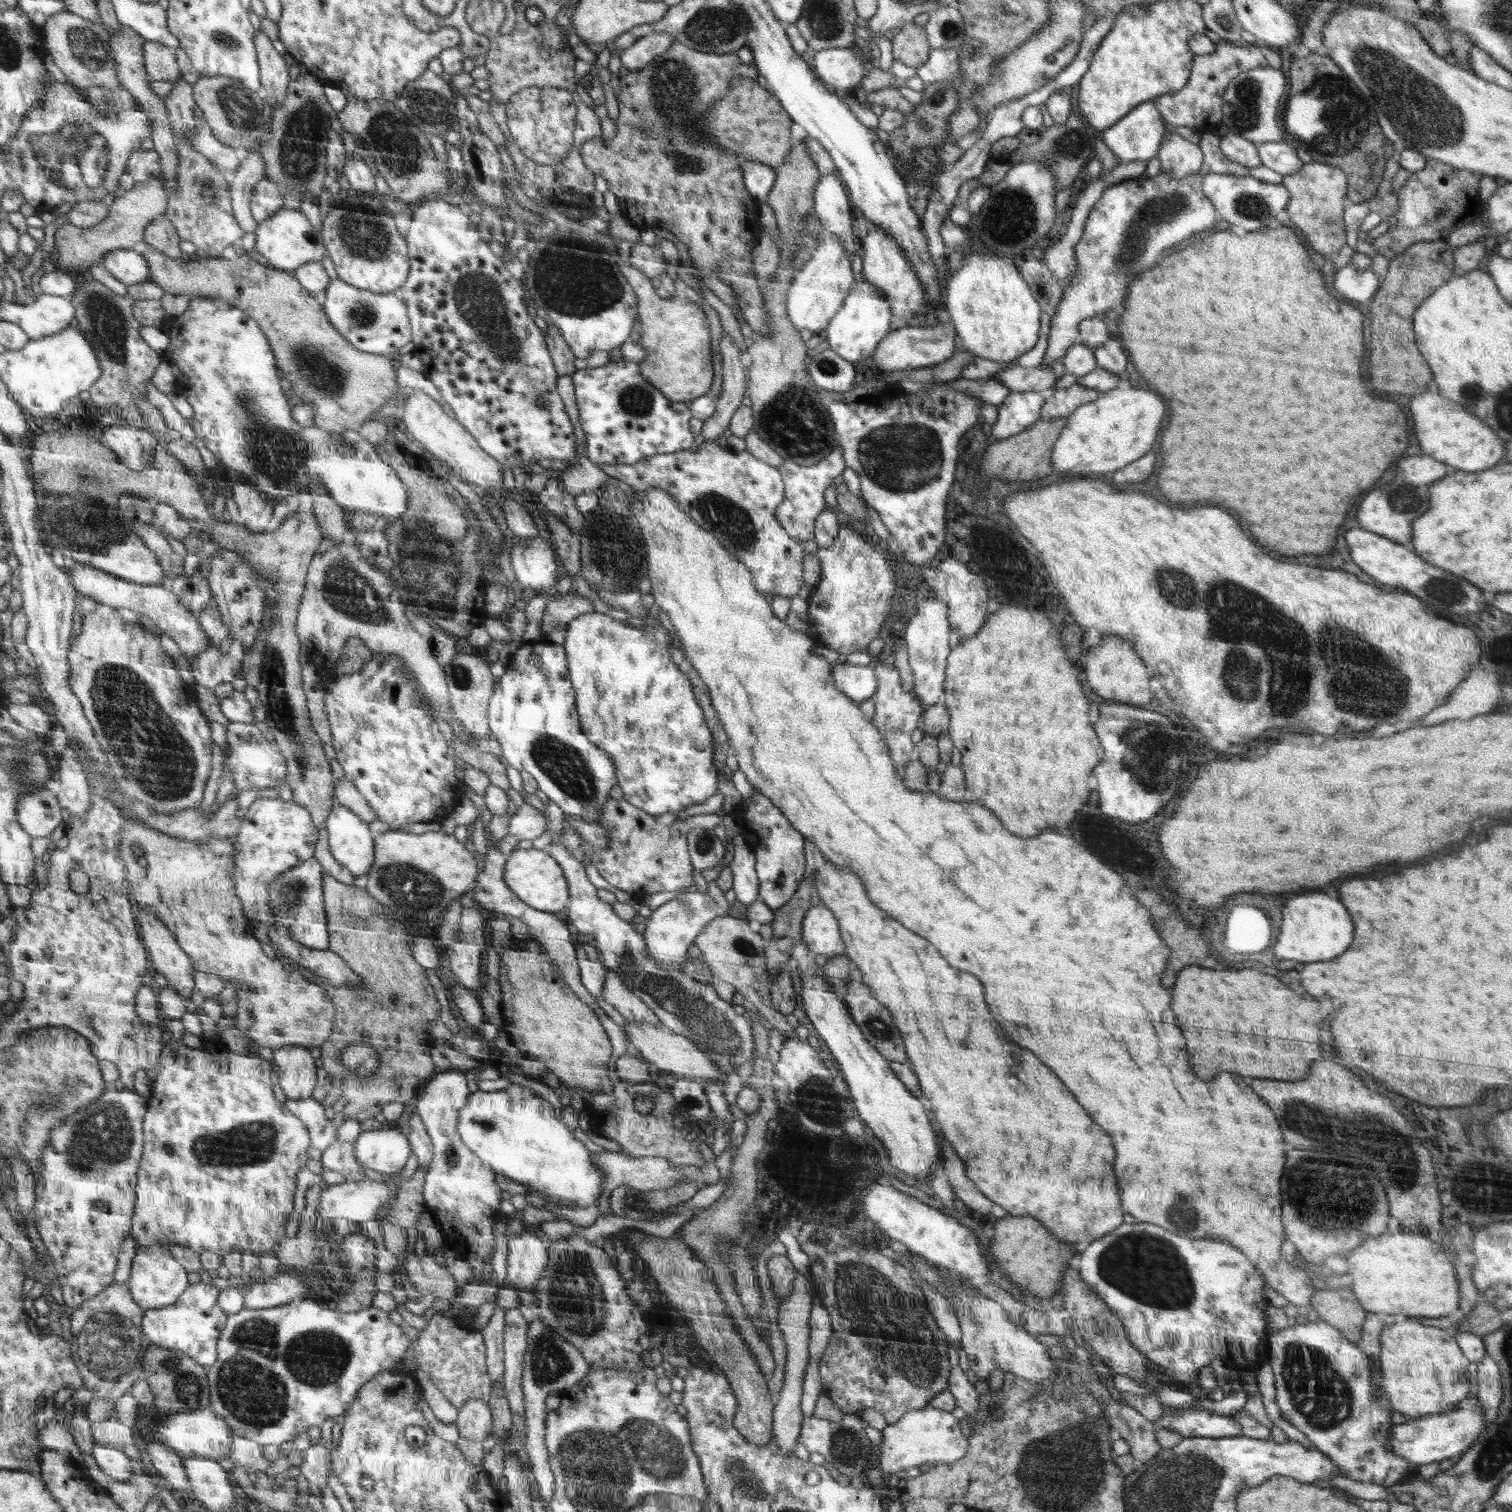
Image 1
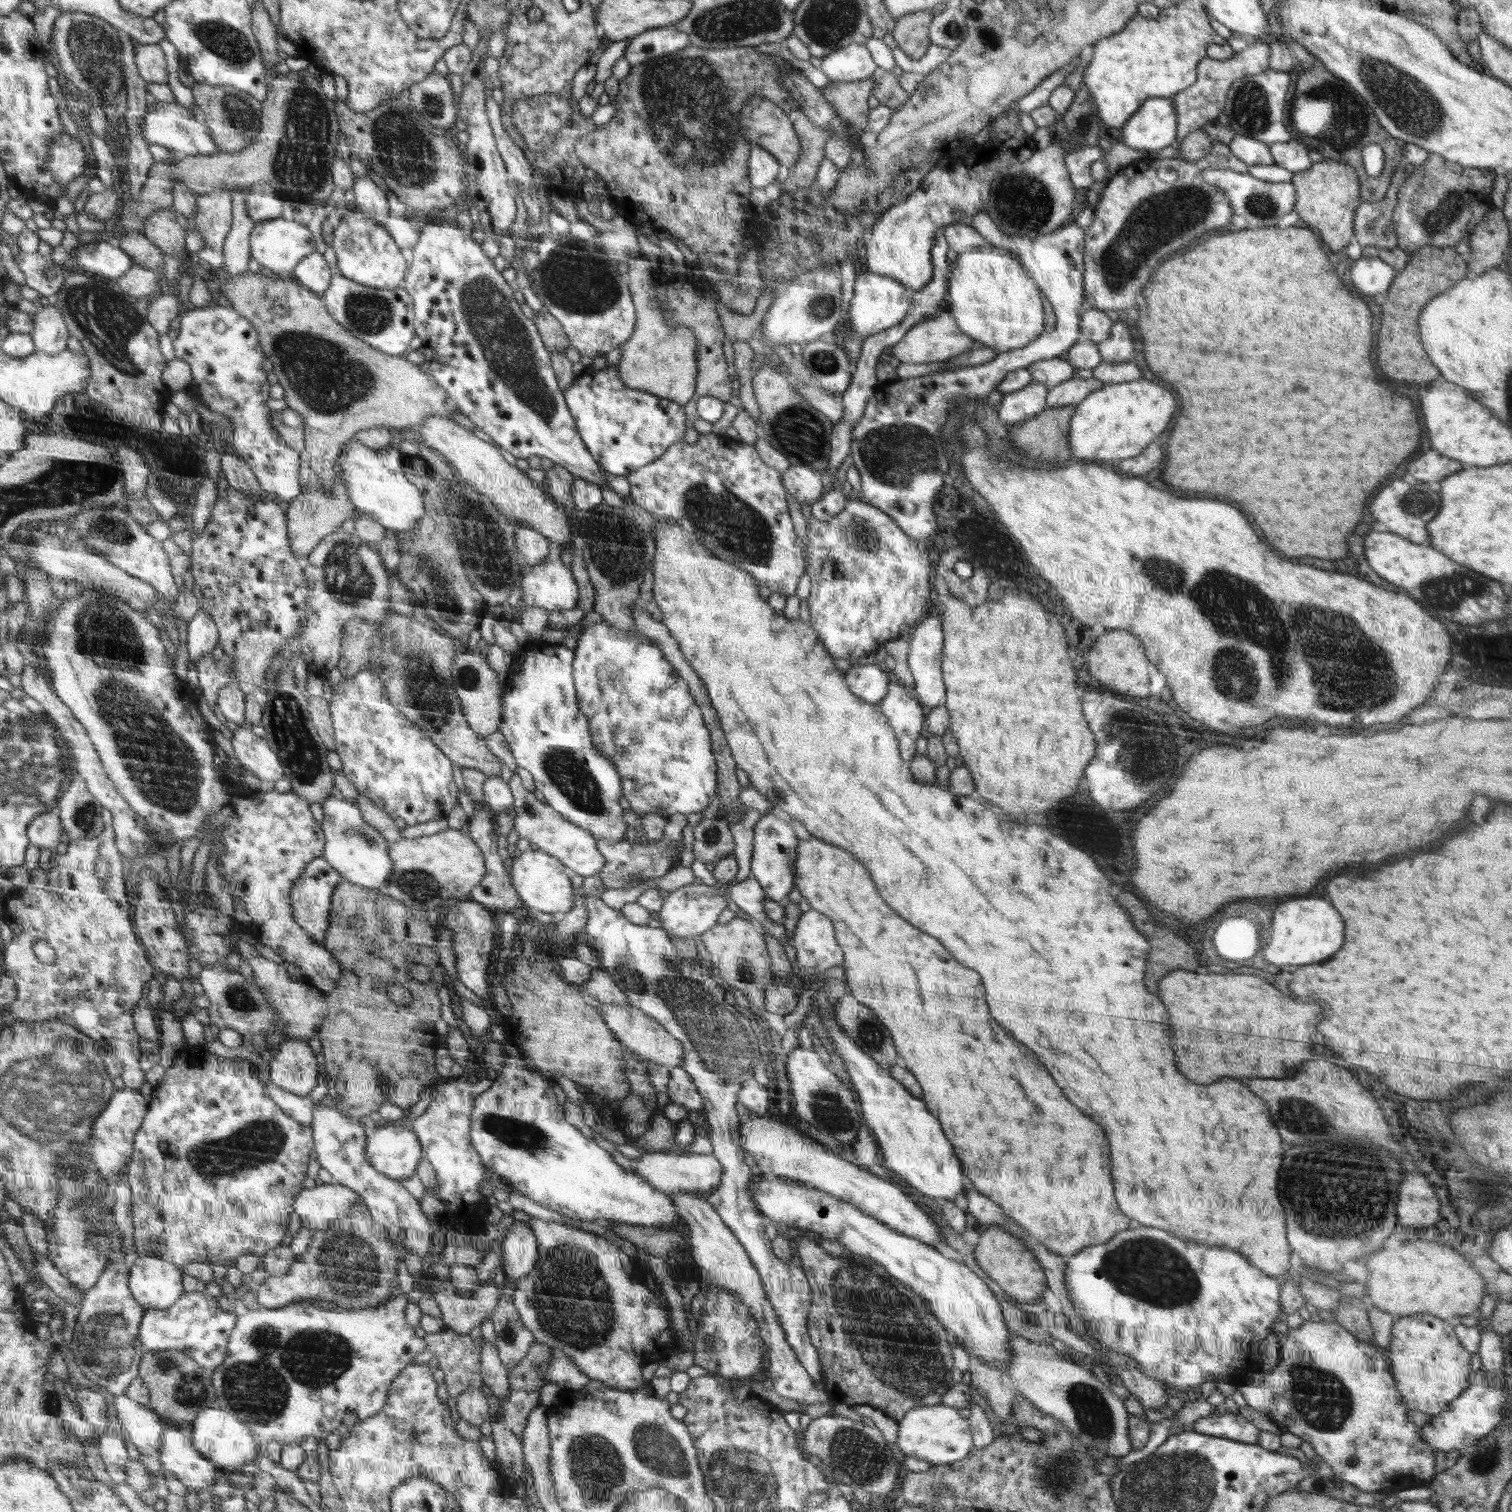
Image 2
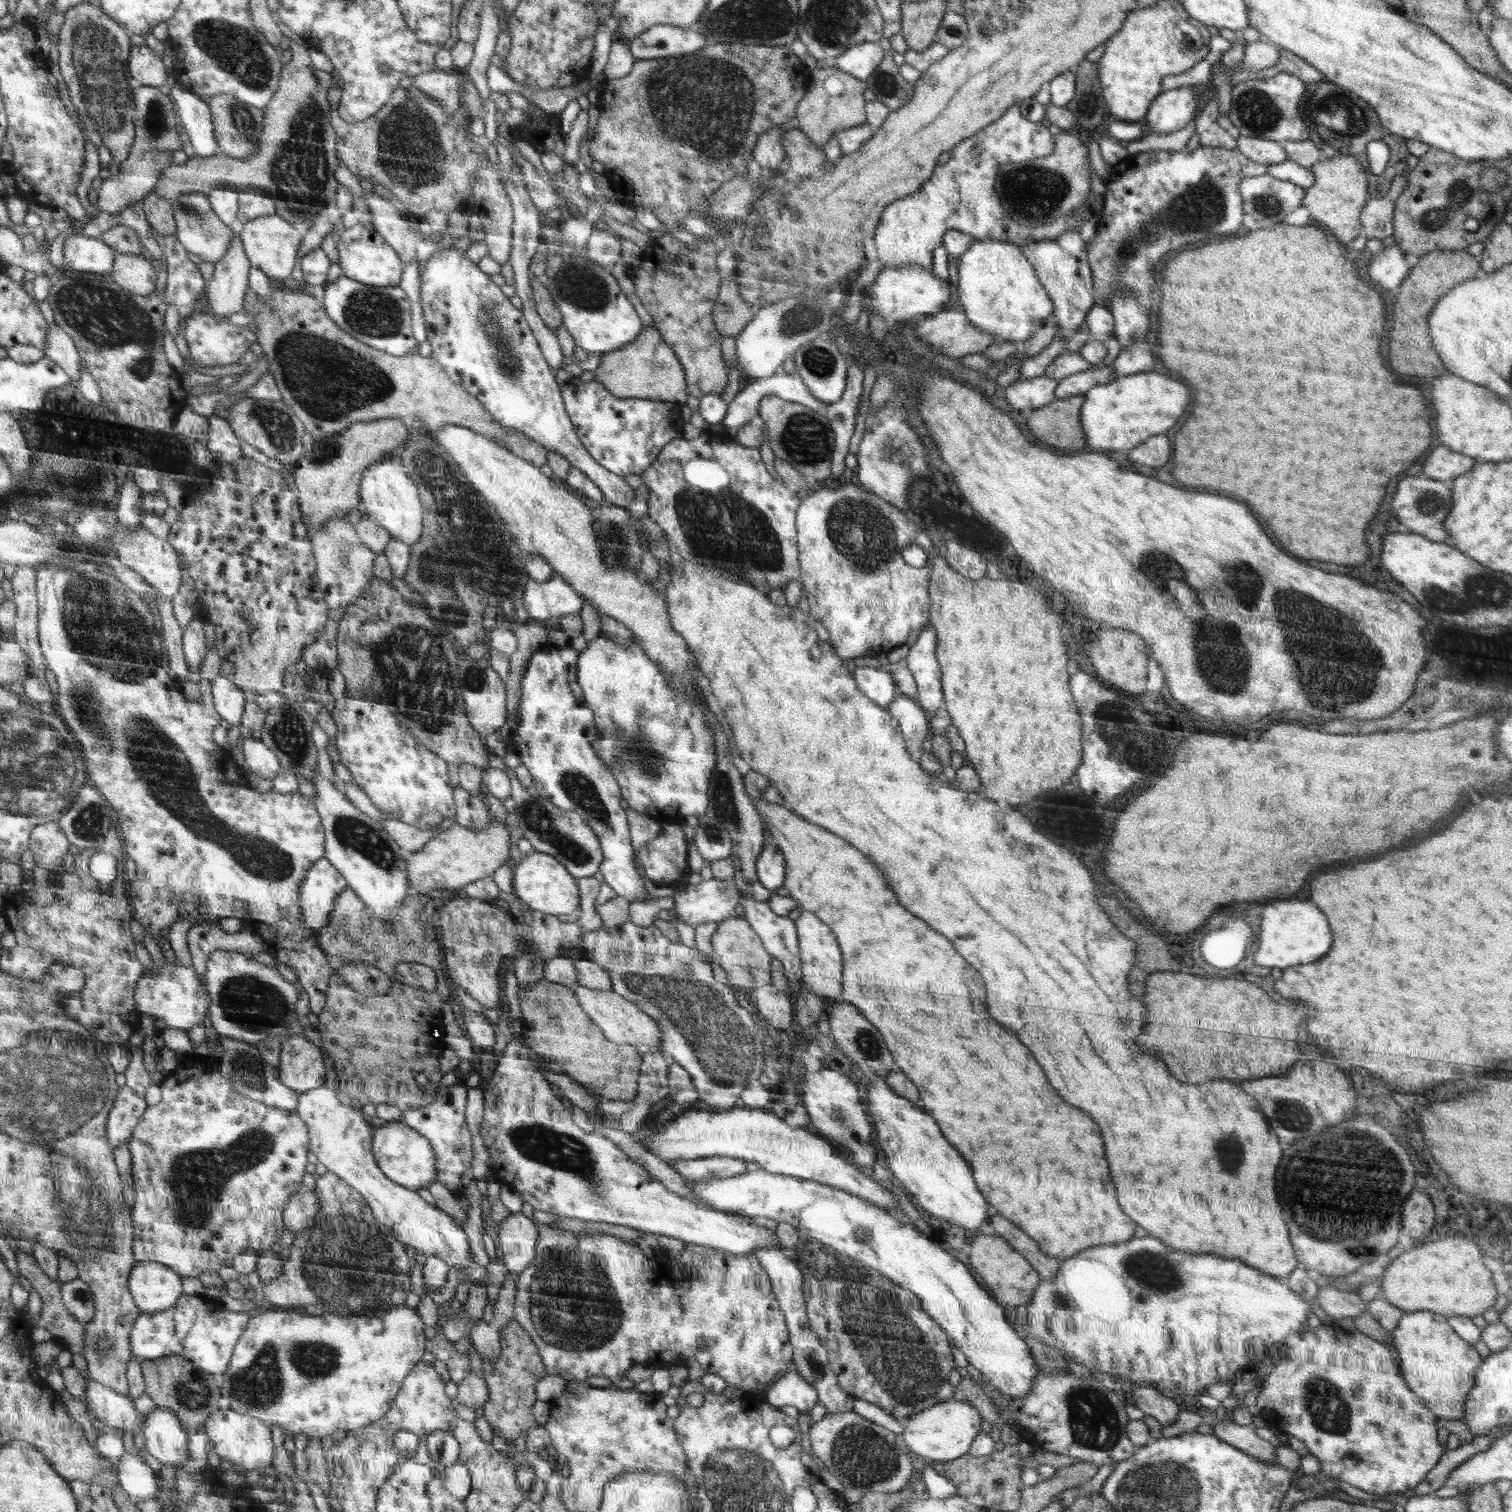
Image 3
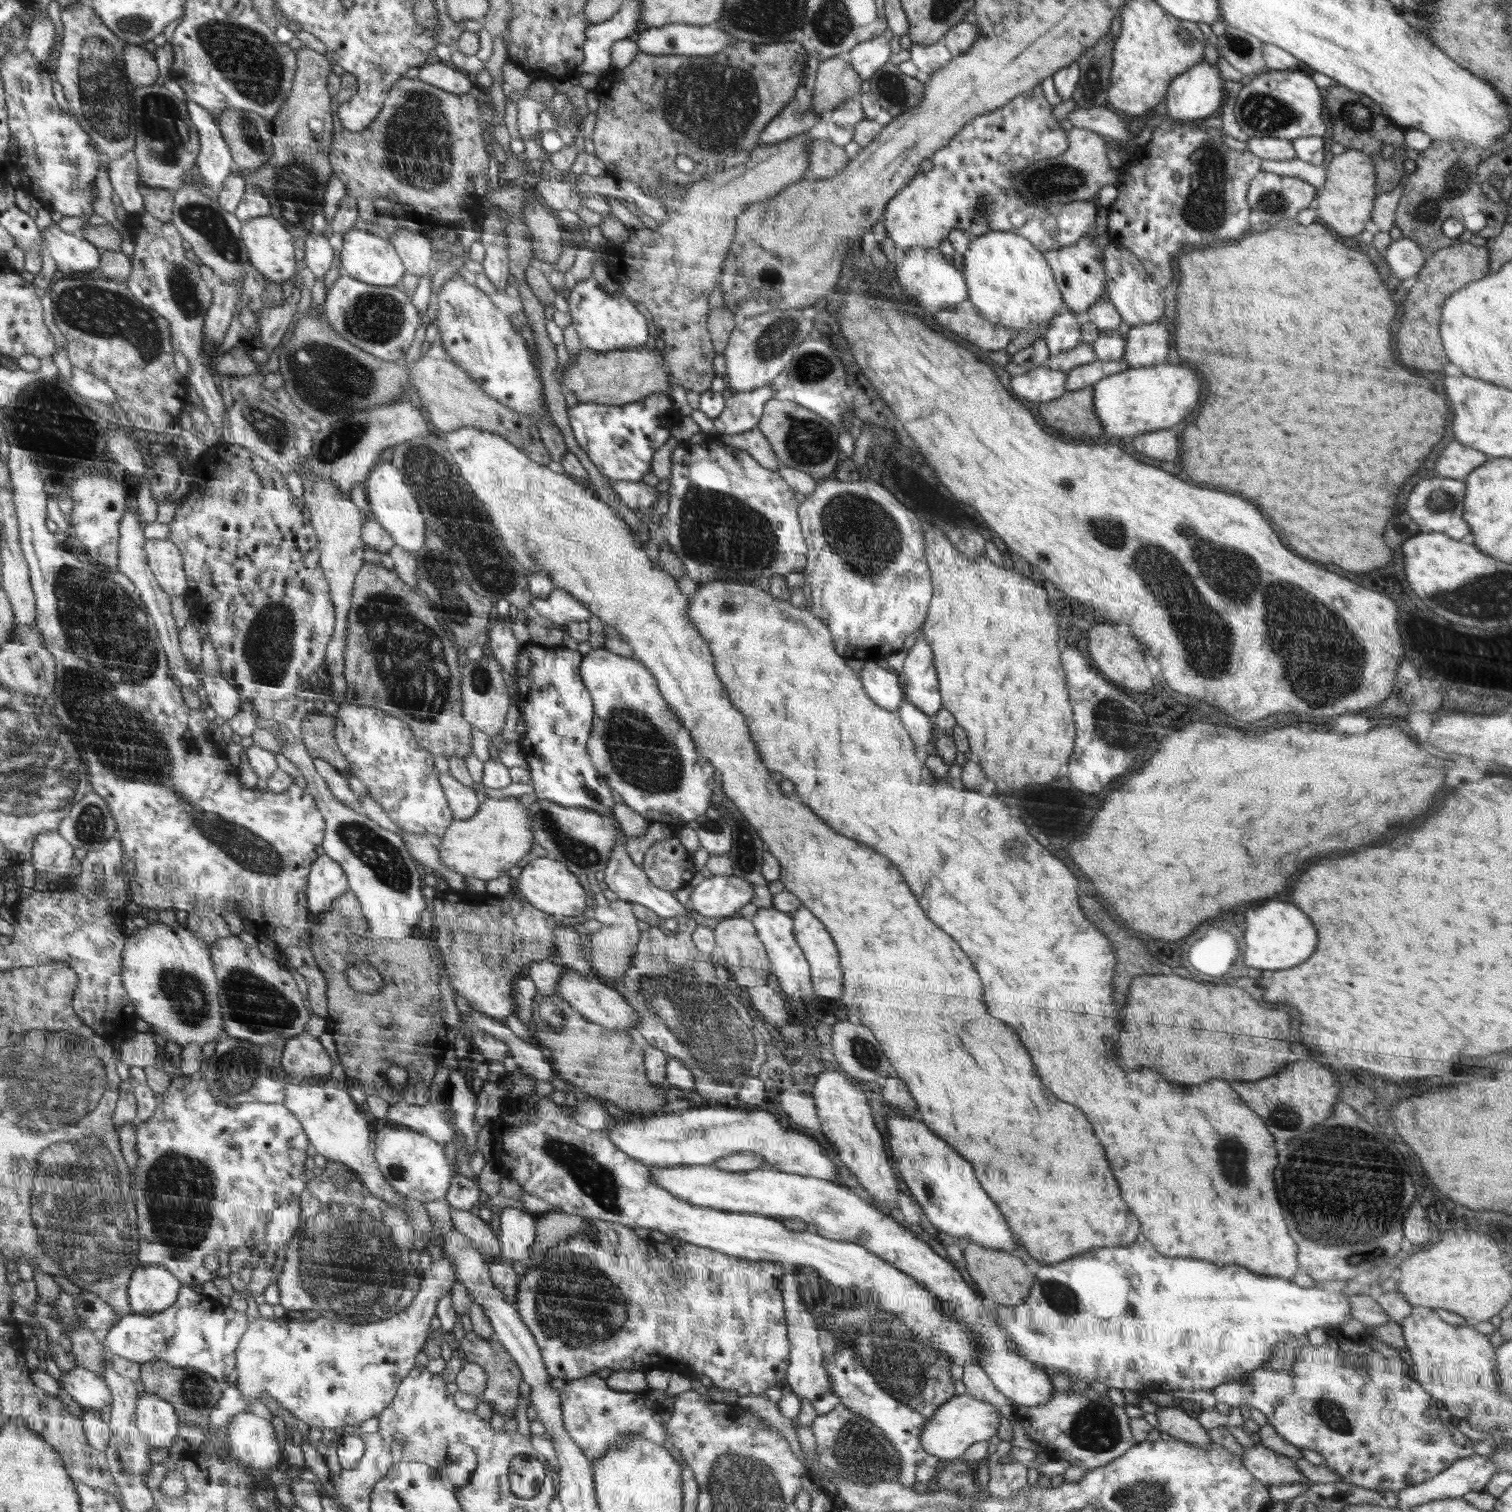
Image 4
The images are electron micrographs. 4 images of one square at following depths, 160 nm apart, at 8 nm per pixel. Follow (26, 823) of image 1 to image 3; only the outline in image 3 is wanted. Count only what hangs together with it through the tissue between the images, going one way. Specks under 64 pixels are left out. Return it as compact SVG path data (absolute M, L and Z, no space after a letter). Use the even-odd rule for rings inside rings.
M59 822L40 824L32 835L31 851L37 866L49 871L64 866L64 856L72 848L72 843Z

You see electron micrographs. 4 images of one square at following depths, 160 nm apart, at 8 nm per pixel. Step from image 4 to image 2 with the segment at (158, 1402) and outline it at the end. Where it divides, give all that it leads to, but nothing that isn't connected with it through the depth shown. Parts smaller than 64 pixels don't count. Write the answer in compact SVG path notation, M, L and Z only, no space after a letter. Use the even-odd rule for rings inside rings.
M167 1423L160 1459L164 1467L172 1471L190 1491L199 1492L214 1484L217 1472L214 1462L202 1456L192 1442L190 1428L173 1428Z

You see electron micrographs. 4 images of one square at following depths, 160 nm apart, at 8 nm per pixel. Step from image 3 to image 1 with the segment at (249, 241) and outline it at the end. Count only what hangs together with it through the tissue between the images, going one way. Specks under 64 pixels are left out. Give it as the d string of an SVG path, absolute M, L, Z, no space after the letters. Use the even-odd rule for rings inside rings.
M283 207L272 218L260 223L255 233L256 242L254 249L262 254L264 258L267 258L268 263L281 271L297 270L303 264L324 258L322 238L318 234L318 230L314 230L314 226L308 222L308 218L302 214L300 209L293 210Z

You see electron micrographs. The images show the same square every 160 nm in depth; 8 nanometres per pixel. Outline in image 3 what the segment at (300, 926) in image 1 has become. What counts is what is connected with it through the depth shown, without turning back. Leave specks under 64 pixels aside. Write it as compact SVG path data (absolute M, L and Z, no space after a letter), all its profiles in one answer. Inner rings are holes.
M326 858L318 859L318 864L313 865L314 872L305 876L306 884L301 884L301 909L306 912L306 924L319 930L328 924L336 897L348 888L349 883Z

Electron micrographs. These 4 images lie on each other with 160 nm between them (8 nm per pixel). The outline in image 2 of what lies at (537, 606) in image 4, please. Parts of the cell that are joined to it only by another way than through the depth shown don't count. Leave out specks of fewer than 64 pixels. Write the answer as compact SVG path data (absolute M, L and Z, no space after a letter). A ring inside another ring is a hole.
M552 552L544 562L536 564L536 566L525 566L522 564L522 580L521 580L521 604L525 608L530 606L540 606L546 612L554 612L554 610L566 610L576 608L580 590L578 584L574 582L570 568L562 564L562 557L560 558L556 553Z

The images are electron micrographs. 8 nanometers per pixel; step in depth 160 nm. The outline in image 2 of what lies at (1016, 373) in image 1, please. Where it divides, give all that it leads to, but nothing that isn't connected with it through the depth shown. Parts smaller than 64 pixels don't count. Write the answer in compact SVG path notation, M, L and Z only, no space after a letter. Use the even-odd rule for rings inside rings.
M1059 357L1029 364L1025 369L1030 373L1032 383L1041 382L1048 385L1050 390L1057 384L1072 379L1073 374L1078 372L1078 368Z

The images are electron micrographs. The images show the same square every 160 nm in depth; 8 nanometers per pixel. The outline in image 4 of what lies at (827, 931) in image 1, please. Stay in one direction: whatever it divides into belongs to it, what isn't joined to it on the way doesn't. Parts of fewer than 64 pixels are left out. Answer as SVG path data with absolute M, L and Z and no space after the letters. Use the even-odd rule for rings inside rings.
M800 907L794 911L793 933L797 945L803 950L806 960L809 962L811 983L814 992L827 999L838 999L842 996L842 969L839 963L837 948L832 942L832 936L826 932L822 922L814 916L806 907Z

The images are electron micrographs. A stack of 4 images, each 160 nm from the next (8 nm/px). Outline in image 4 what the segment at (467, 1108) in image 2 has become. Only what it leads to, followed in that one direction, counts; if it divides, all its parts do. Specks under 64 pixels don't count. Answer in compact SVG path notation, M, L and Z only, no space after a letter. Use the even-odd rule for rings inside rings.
M440 1098L436 1104L423 1106L400 1102L389 1106L385 1120L403 1124L444 1146L456 1138L452 1126L448 1124L446 1106L448 1106L448 1098Z

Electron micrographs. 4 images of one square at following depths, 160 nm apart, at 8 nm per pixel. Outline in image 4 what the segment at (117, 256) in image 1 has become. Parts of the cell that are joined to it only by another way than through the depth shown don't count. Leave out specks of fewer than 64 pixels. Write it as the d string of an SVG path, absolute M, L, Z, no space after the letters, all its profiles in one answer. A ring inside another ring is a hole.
M52 223L44 236L46 248L64 273L101 268L102 249L81 233L66 233L58 223Z

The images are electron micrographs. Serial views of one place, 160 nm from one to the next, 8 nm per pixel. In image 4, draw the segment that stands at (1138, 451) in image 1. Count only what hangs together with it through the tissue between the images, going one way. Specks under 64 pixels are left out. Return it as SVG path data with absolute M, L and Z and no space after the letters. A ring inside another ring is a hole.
M1184 366L1130 367L1093 384L1093 404L1104 435L1101 438L1133 438L1146 432L1172 428L1184 420L1198 404L1200 388L1192 370Z

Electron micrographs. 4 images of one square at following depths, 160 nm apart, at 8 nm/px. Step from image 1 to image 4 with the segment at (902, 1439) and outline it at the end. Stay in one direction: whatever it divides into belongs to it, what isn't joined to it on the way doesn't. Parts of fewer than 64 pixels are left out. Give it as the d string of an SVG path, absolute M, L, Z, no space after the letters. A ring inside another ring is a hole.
M961 1391L958 1396L945 1403L936 1414L927 1418L927 1425L922 1427L920 1434L921 1447L945 1462L962 1459L970 1446L992 1438L1000 1428L1001 1418L1001 1412L989 1401L978 1400L977 1397Z

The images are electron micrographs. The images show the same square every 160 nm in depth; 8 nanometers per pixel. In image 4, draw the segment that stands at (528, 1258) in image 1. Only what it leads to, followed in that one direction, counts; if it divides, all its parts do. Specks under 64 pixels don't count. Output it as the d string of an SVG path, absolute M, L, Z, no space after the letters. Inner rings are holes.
M506 1207L500 1213L500 1241L501 1260L510 1262L522 1260L530 1256L530 1246L534 1242L534 1218L513 1207Z

